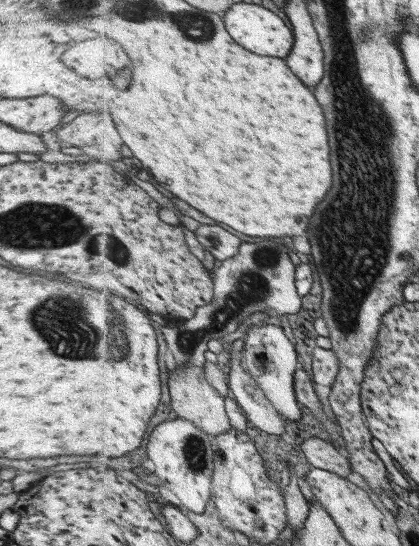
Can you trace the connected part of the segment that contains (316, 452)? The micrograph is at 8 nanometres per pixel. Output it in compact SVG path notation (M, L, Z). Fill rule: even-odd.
M308 436L301 444L301 450L311 467L337 473L343 478L351 474L350 458L345 458L330 441Z

